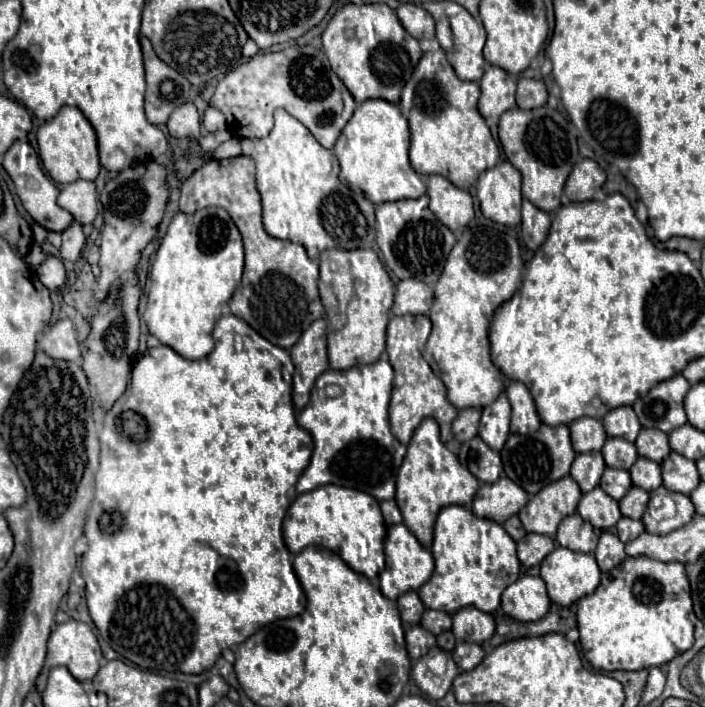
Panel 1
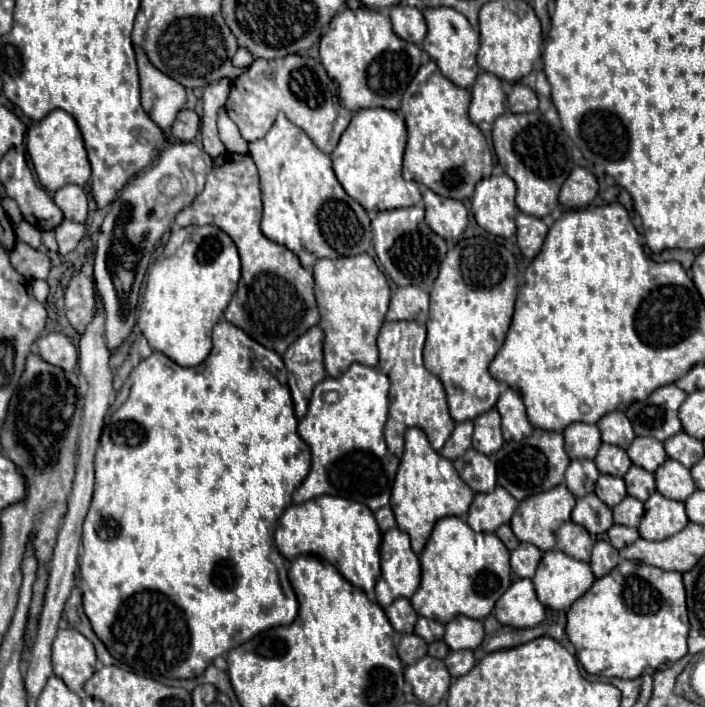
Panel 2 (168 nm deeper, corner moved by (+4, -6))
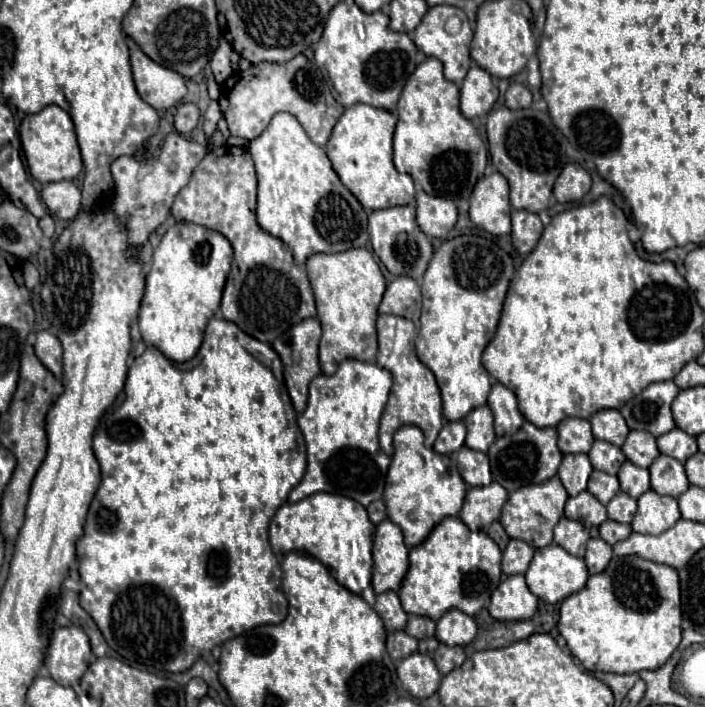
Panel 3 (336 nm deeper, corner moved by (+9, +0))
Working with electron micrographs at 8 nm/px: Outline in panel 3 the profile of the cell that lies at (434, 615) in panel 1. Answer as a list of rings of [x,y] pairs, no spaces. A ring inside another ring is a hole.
[[[408,616],[408,626],[406,626],[406,632],[414,638],[428,638],[428,636],[434,636],[436,632],[436,622],[430,620],[428,616]]]

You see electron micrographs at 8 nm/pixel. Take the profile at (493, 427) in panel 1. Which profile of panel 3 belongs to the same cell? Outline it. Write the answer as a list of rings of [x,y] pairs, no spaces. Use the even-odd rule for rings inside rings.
[[[478,406],[474,408],[466,418],[464,424],[468,426],[466,434],[466,446],[486,452],[488,446],[494,442],[494,426],[492,426],[492,412],[488,406]]]

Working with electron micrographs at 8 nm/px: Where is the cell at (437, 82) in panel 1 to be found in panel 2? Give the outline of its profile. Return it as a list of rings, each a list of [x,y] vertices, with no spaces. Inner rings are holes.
[[[433,60],[419,68],[401,102],[401,112],[405,114],[409,132],[403,156],[403,172],[407,178],[427,186],[443,198],[471,198],[475,184],[492,173],[493,152],[481,130],[467,118],[469,104],[469,90],[449,82]]]

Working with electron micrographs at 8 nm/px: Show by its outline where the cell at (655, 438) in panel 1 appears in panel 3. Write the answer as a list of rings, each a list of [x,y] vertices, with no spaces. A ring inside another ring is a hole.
[[[632,430],[628,434],[626,442],[622,444],[622,452],[632,464],[640,468],[648,468],[660,456],[656,438],[650,436],[650,432],[642,432],[642,430]]]

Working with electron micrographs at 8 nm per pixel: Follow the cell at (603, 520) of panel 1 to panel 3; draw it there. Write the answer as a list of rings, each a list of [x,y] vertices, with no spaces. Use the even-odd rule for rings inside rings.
[[[580,492],[578,496],[568,498],[564,514],[586,526],[600,526],[608,518],[606,506],[600,504],[590,492]]]

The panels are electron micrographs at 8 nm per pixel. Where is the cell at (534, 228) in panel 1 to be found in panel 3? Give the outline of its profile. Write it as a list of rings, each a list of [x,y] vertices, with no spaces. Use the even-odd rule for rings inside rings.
[[[512,210],[512,242],[522,256],[532,252],[542,230],[544,226],[538,214],[528,210]]]

